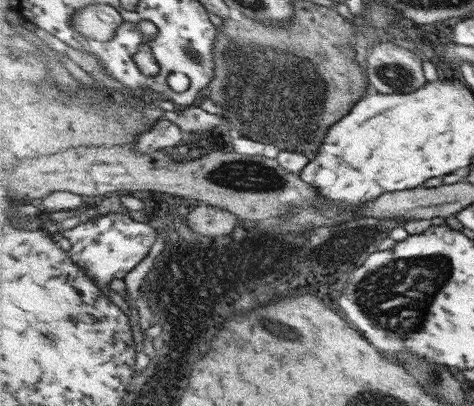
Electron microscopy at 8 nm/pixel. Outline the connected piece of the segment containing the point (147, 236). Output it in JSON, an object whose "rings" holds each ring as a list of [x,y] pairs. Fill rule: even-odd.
{"rings":[[[124,209],[97,216],[93,222],[84,220],[80,225],[64,231],[64,234],[72,243],[71,253],[76,263],[87,270],[97,286],[107,294],[112,282],[127,278],[127,274],[151,254],[159,236],[151,224],[134,220]]]}

